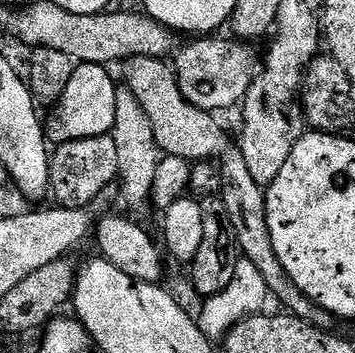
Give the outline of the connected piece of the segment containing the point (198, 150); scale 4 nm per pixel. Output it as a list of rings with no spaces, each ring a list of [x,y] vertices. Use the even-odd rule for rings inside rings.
[[[131,57],[125,62],[125,88],[140,103],[148,123],[152,127],[152,135],[156,139],[159,150],[172,157],[182,157],[191,163],[217,159],[220,162],[220,196],[224,203],[224,211],[228,211],[230,228],[241,256],[256,267],[256,271],[264,277],[264,283],[271,294],[282,300],[287,314],[299,317],[301,321],[311,322],[319,327],[325,326],[328,320],[326,310],[314,304],[303,295],[290,281],[290,277],[280,267],[276,259],[276,251],[268,235],[266,222],[266,195],[263,186],[252,179],[248,166],[244,163],[244,155],[237,144],[226,138],[226,133],[213,121],[207,110],[196,107],[184,99],[178,90],[178,77],[173,68],[161,57]]]

